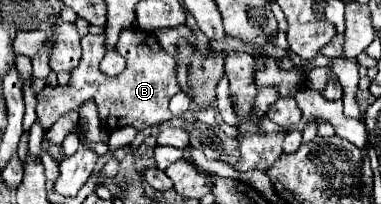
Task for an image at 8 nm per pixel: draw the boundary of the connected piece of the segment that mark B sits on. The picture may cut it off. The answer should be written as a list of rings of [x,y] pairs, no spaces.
[[[135,29],[124,30],[118,39],[118,53],[126,59],[126,71],[118,77],[102,75],[98,63],[106,53],[106,39],[102,35],[86,35],[81,39],[82,56],[78,67],[72,71],[68,85],[46,85],[38,95],[36,117],[44,131],[48,131],[56,119],[70,111],[80,111],[86,101],[94,101],[98,107],[98,115],[102,127],[108,131],[120,127],[134,127],[138,131],[148,129],[152,125],[166,123],[172,113],[168,109],[168,101],[178,93],[174,59],[170,55],[158,55],[162,51],[156,39],[145,39],[145,32]]]

